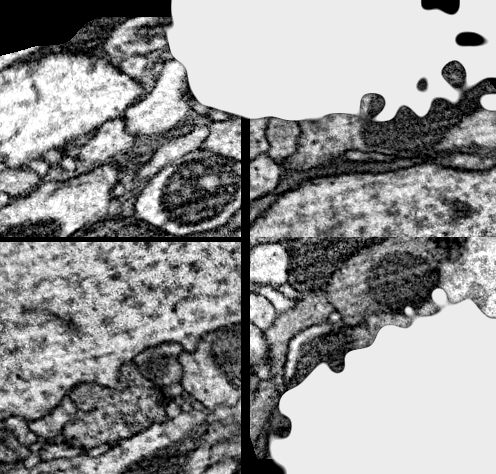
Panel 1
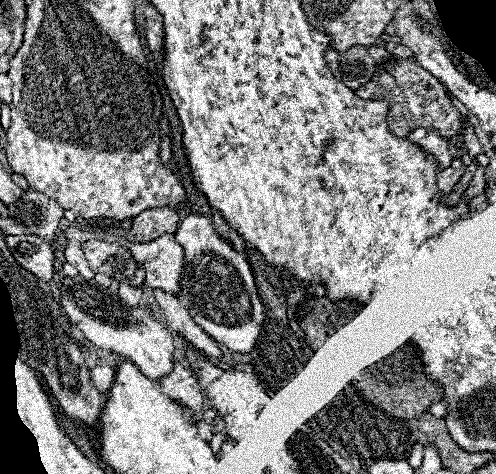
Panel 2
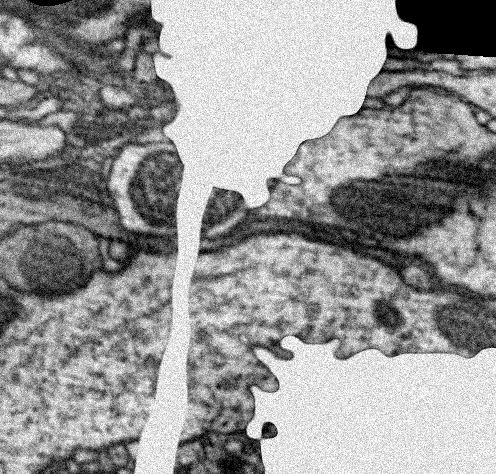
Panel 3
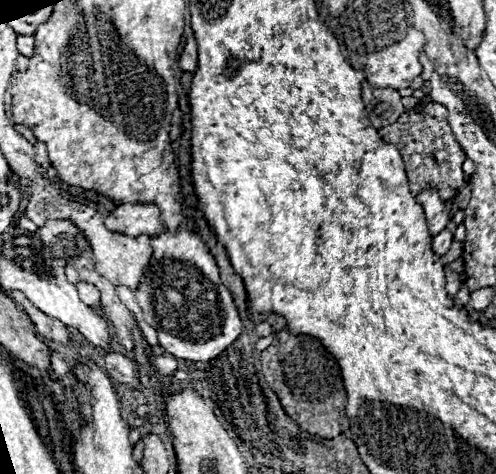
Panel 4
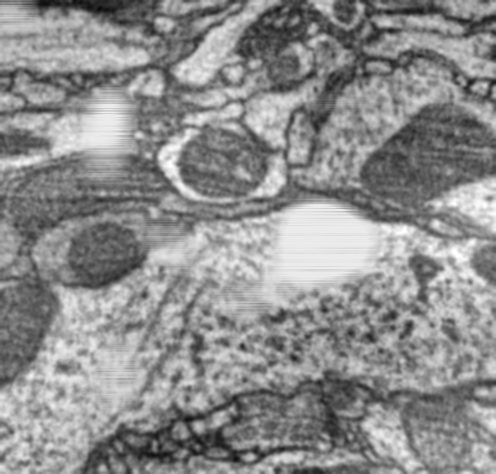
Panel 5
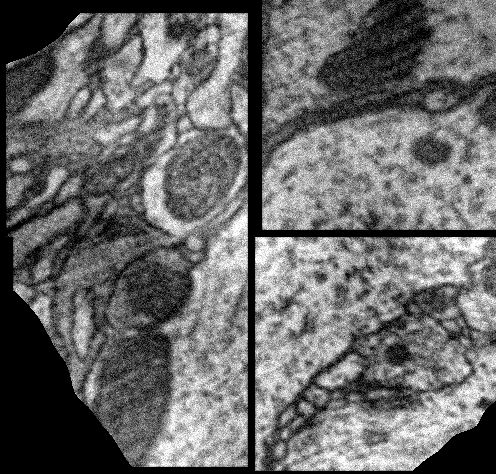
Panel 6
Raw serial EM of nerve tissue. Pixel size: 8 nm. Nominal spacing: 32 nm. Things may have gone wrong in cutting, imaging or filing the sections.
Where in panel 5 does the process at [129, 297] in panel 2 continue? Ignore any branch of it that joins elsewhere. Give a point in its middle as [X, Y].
[232, 76]

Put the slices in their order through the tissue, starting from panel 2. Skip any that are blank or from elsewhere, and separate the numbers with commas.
2, 1, 5, 4, 3, 6

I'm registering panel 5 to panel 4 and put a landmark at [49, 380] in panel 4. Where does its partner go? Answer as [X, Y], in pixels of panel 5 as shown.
[151, 7]

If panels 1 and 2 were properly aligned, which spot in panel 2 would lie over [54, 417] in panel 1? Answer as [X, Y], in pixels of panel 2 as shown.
[434, 146]

